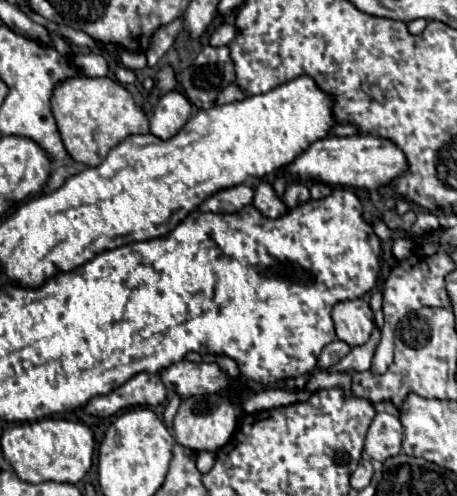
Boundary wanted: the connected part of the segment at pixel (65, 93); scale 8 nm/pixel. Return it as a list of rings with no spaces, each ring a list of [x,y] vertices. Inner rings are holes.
[[[80,74],[70,80],[60,80],[52,92],[52,112],[54,112],[56,124],[58,124],[58,130],[60,130],[60,136],[62,136],[62,142],[66,146],[68,154],[76,162],[82,162],[86,166],[98,166],[106,158],[108,148],[114,148],[116,144],[120,144],[122,140],[126,140],[132,134],[146,134],[150,130],[146,114],[134,102],[130,92],[106,76],[104,78],[88,78],[88,76]]]

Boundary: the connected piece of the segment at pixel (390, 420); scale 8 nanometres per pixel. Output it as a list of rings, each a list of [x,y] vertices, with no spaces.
[[[378,412],[364,440],[364,454],[370,460],[384,462],[386,458],[396,456],[400,452],[402,436],[404,436],[404,428],[398,416],[388,414],[388,412]]]

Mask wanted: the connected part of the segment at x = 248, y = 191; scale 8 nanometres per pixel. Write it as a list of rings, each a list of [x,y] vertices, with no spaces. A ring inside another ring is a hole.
[[[238,184],[234,188],[226,188],[226,190],[220,190],[220,192],[212,194],[210,198],[206,198],[198,206],[198,210],[202,210],[202,212],[216,212],[216,214],[238,212],[244,206],[252,204],[252,196],[254,196],[252,188],[248,188],[246,184]]]

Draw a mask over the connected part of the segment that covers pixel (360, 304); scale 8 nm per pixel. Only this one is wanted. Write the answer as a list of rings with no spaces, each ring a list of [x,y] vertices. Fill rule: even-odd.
[[[362,298],[338,302],[334,306],[332,320],[336,326],[336,336],[352,348],[366,344],[374,330],[374,314]]]

